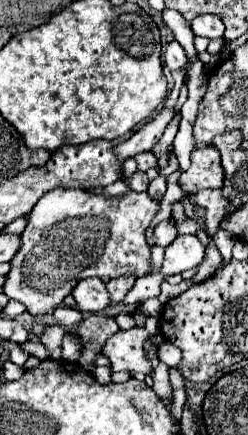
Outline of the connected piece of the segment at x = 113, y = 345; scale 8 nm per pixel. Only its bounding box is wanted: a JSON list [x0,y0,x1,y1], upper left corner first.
[102,318,160,374]

